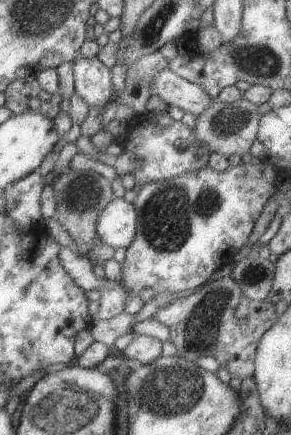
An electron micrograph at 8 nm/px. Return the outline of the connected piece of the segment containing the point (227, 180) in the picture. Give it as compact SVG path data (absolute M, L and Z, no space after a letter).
M252 159L229 166L223 172L207 166L197 172L185 172L163 182L147 182L141 186L133 202L137 214L135 238L125 250L121 285L95 276L89 259L61 247L57 252L59 264L75 285L83 291L99 290L99 308L92 320L109 320L122 313L127 291L129 296L137 297L138 291L145 287L155 293L193 292L221 266L232 265L233 257L248 240L254 221L268 198L275 194L274 184L263 178L262 170L262 162Z

